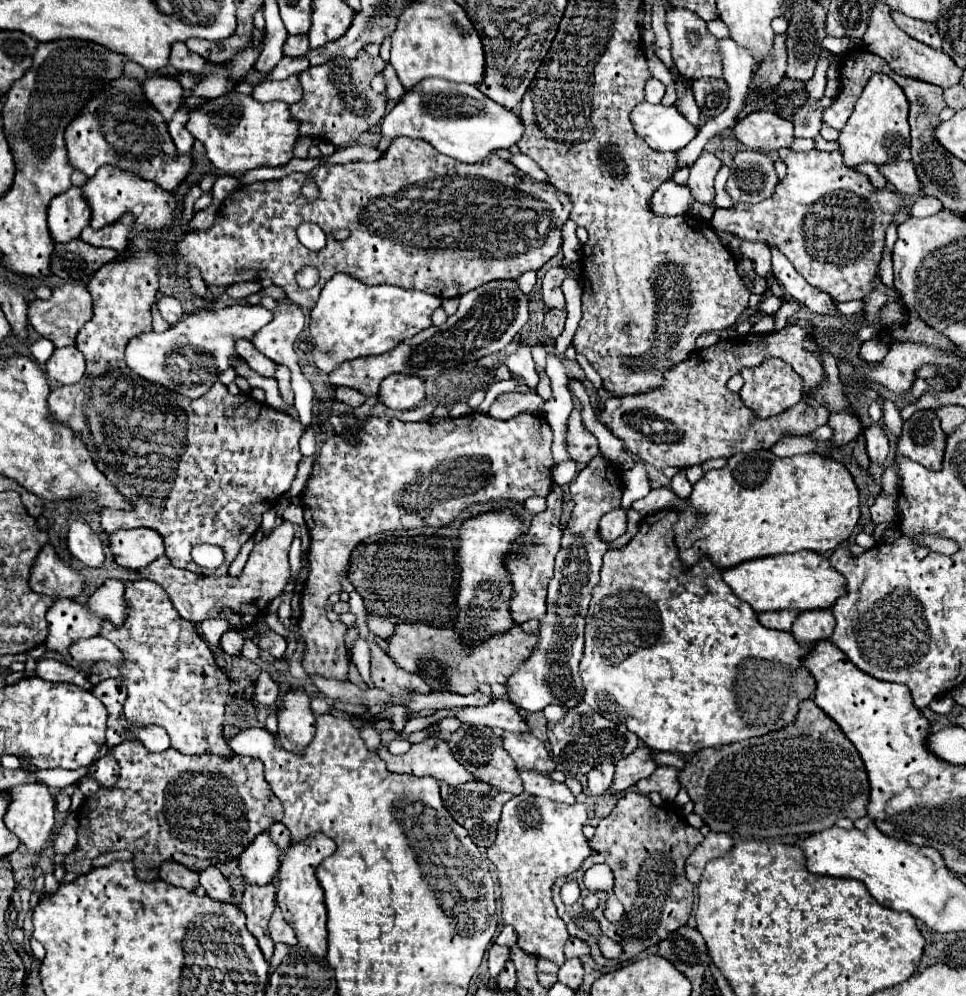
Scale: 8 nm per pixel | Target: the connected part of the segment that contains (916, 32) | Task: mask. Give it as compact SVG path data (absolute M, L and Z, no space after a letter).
M892 12L890 14L892 20L896 22L896 26L900 30L904 30L908 36L916 38L918 42L930 46L930 48L940 48L942 40L938 36L938 28L932 22L922 22L922 20L914 20L914 18L906 18L906 14L902 12Z

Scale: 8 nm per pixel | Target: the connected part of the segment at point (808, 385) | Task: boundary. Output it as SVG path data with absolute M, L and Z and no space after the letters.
M788 324L776 334L750 332L746 336L722 338L718 344L696 350L688 360L668 370L658 390L626 398L608 398L600 410L598 422L620 438L628 452L658 470L666 466L690 468L710 458L730 458L738 452L772 448L786 432L794 436L808 434L828 422L828 410L824 406L808 408L802 400L778 416L760 420L756 416L746 416L746 406L740 396L726 388L728 380L736 374L736 362L762 362L772 356L782 358L802 376L804 392L816 388L822 384L822 362L818 354L810 354L802 348L802 340L806 338L810 338L810 330L796 324Z

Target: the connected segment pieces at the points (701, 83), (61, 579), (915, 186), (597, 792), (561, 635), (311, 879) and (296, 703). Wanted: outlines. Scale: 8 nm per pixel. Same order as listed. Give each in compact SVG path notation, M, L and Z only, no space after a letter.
M702 78L692 80L692 92L696 96L696 104L706 118L714 118L728 106L728 86L724 80Z
M48 544L38 552L28 582L34 592L50 598L74 598L84 590L84 576L80 570L64 562Z
M890 162L878 166L878 172L886 178L886 182L900 194L920 194L920 180L916 176L912 162Z
M614 764L596 766L586 776L588 776L588 790L594 796L606 796L608 794L608 788L612 784L612 776L614 776Z
M600 454L580 470L570 484L570 498L576 502L572 516L562 532L562 546L556 554L554 576L548 584L546 616L540 620L540 634L534 652L510 674L506 682L508 700L526 712L540 712L548 704L558 704L564 708L574 708L582 702L584 686L578 670L578 662L584 650L584 616L588 612L592 588L598 584L598 572L602 566L602 556L608 544L598 538L598 522L604 514L620 508L622 500L622 480L620 470Z
M314 834L308 840L302 842L290 842L282 862L280 862L280 882L276 892L276 904L280 906L284 920L296 930L298 942L302 948L312 952L314 956L326 956L328 948L328 930L326 930L326 904L322 886L316 878L316 868L322 864L324 858L334 854L336 846L332 838L326 838L324 834Z
M292 688L280 698L278 738L284 750L300 754L314 738L316 718L310 710L310 696L304 688Z

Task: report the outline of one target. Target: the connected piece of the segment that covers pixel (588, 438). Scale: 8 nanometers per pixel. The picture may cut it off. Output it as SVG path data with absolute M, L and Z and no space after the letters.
M572 410L568 418L568 432L566 432L566 450L576 464L586 466L598 454L598 440L590 434L584 424L580 410Z

